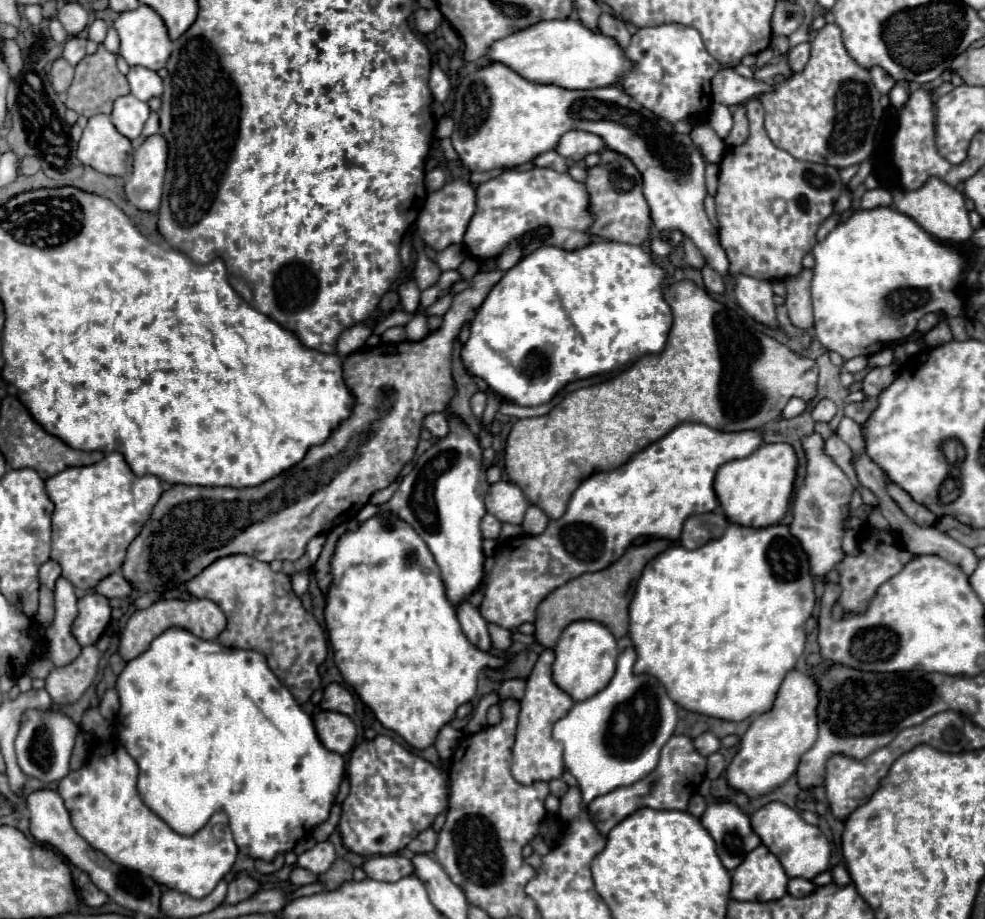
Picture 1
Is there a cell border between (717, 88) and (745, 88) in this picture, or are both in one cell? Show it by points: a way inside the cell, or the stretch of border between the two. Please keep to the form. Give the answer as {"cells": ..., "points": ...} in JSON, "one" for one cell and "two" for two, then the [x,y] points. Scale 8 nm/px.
{"cells":"one","points":[[738,95]]}

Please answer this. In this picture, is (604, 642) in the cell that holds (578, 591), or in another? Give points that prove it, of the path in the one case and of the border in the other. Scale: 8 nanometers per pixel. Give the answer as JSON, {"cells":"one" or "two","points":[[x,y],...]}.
{"cells":"two","points":[[553,650],[558,644],[562,631],[574,621],[592,620],[602,623],[614,634],[617,640]]}

